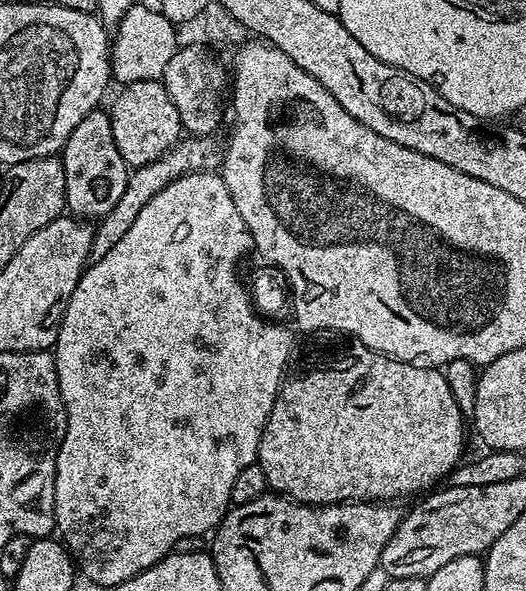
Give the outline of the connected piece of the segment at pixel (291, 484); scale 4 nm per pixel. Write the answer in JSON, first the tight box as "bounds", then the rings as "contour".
{"bounds":[258,343,466,505],"contour":[[[348,343],[345,349],[340,349],[337,353],[308,353],[295,365],[296,362],[291,366],[284,380],[280,382],[276,402],[270,411],[270,419],[266,419],[266,427],[262,431],[260,440],[258,464],[266,475],[266,483],[271,492],[291,497],[292,500],[301,501],[307,505],[339,505],[341,501],[388,503],[396,499],[392,497],[408,497],[411,493],[420,492],[423,494],[439,486],[451,471],[461,464],[464,457],[462,455],[466,418],[460,413],[458,404],[454,401],[453,386],[448,386],[448,381],[440,374],[443,372],[439,368],[411,361],[395,361],[393,357],[387,357],[385,353],[368,349],[359,343]]]}

